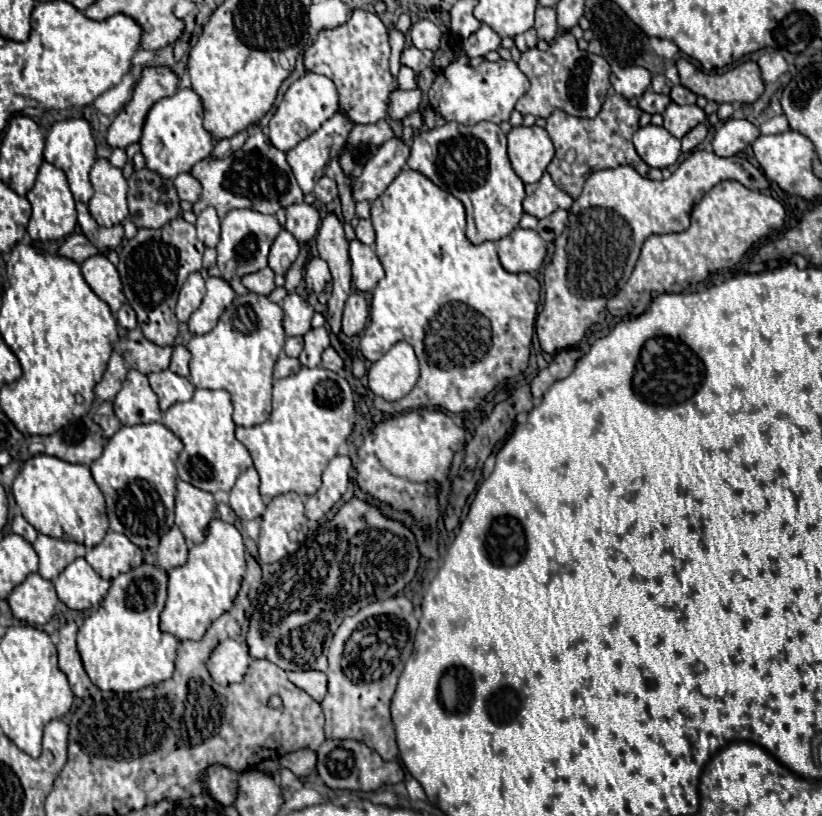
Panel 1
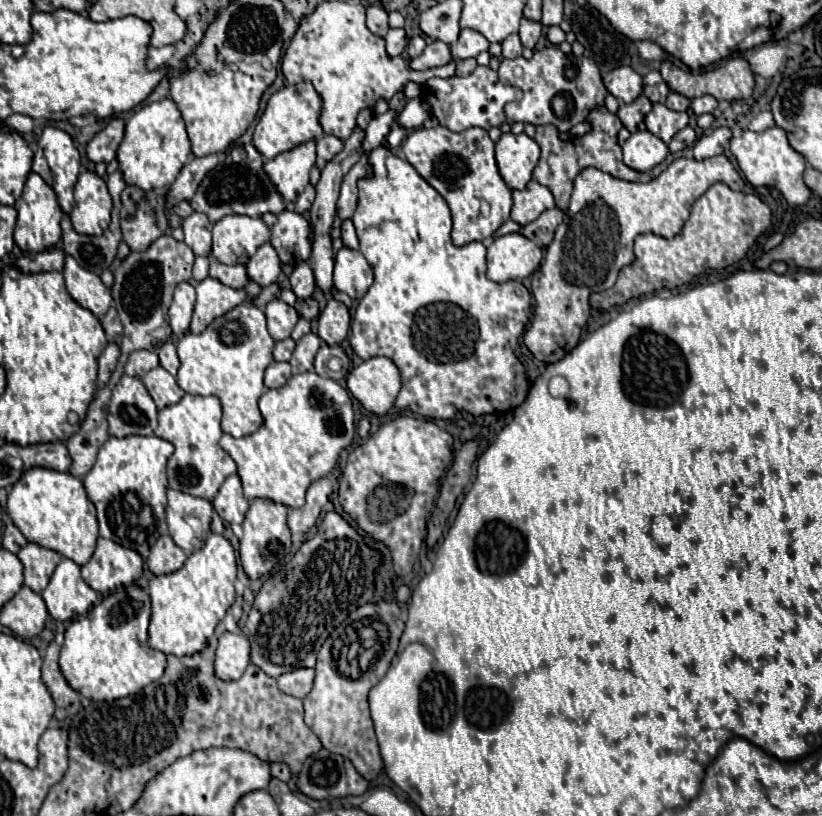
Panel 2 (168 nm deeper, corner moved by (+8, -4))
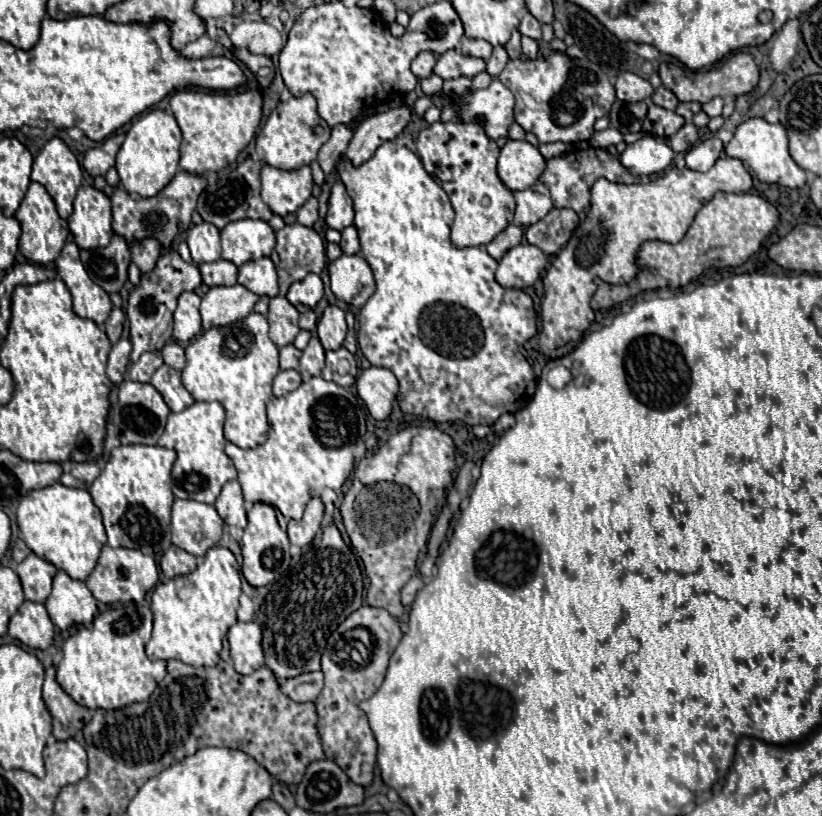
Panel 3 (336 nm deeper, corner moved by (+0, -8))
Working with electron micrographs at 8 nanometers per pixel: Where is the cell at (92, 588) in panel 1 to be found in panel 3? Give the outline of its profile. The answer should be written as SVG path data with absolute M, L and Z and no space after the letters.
M58 570L52 582L52 592L44 602L52 622L60 630L68 630L72 626L88 626L96 612L96 600L88 592L88 586L80 580L72 580L66 572Z

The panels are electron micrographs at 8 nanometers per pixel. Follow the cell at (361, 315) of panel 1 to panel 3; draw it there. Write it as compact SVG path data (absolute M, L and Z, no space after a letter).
M328 306L318 320L318 338L324 350L336 350L346 338L346 320L338 306Z

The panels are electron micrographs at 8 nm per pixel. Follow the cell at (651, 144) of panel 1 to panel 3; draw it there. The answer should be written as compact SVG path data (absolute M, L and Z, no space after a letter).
M644 136L644 138L636 140L634 144L628 144L628 148L618 154L618 158L620 158L620 164L630 174L650 176L650 174L658 174L666 166L670 166L674 152L666 142Z

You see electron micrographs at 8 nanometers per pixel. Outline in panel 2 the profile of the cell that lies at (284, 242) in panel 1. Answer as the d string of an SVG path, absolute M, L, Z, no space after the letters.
M266 242L264 246L258 248L256 256L252 256L246 264L248 276L250 280L258 282L260 286L268 286L272 282L276 282L276 278L282 272L282 262L278 252L274 250L274 246L270 242Z

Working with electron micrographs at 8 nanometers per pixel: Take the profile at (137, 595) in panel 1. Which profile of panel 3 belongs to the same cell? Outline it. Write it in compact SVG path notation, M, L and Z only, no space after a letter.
M116 606L100 612L90 628L80 628L62 646L62 660L56 666L56 682L62 690L86 708L116 710L144 702L156 684L166 676L166 662L150 662L144 646L152 632L152 612L146 606Z

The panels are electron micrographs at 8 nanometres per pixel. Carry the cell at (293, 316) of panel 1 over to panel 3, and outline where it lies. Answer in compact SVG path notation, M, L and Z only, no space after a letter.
M270 298L270 312L268 312L268 322L270 322L270 338L272 342L282 348L286 344L292 344L296 334L300 332L298 328L298 310L286 300L286 298Z

